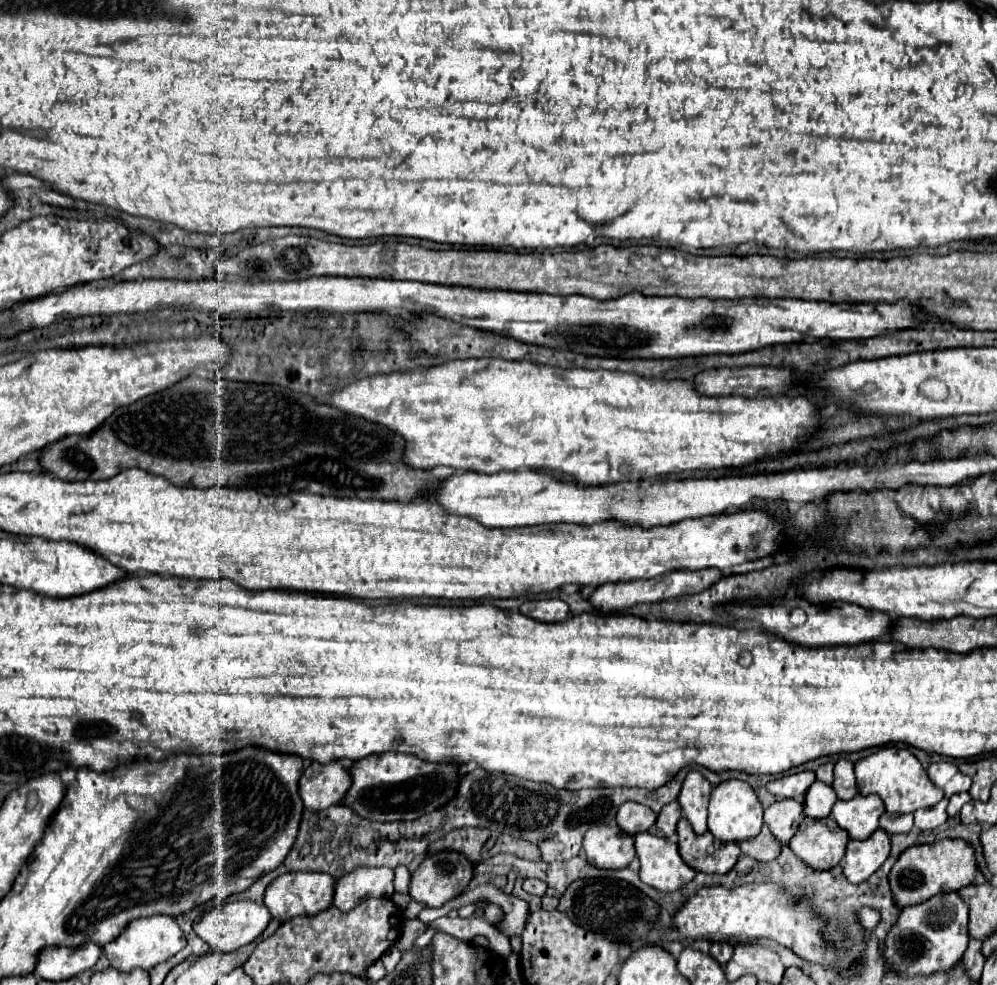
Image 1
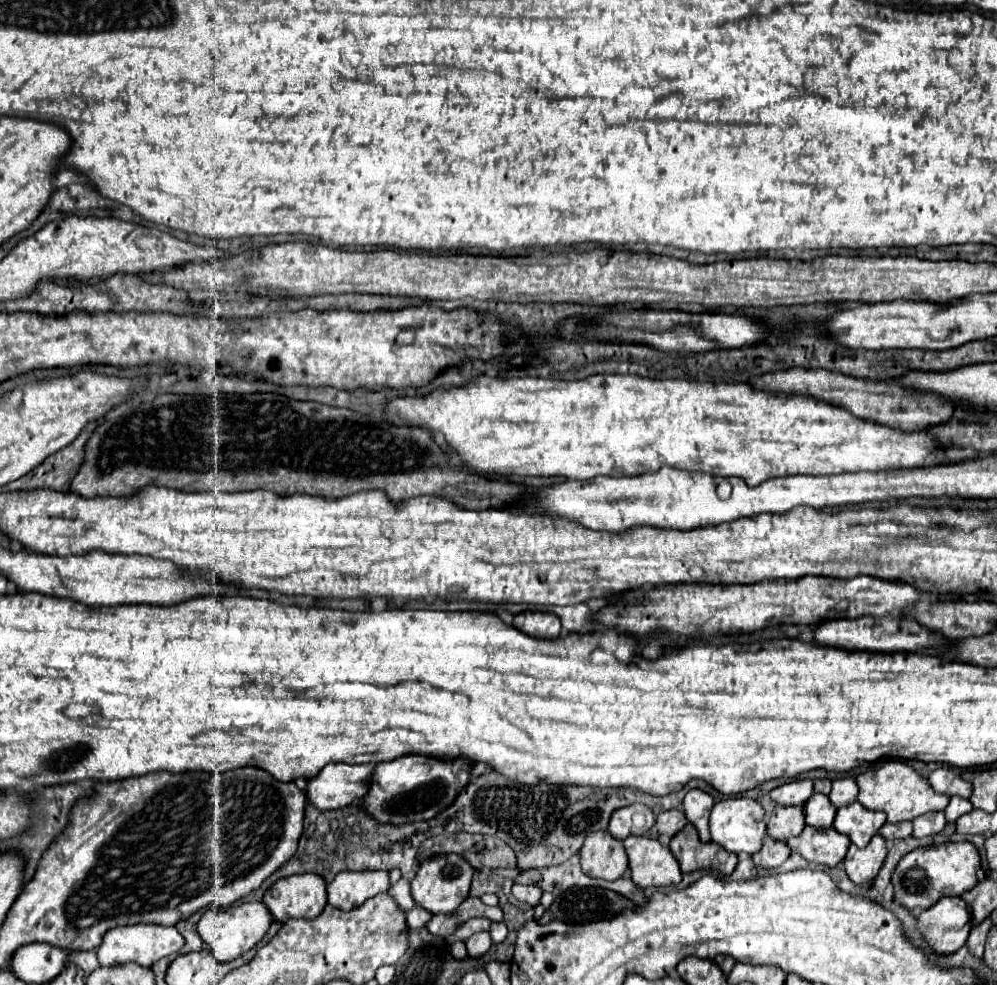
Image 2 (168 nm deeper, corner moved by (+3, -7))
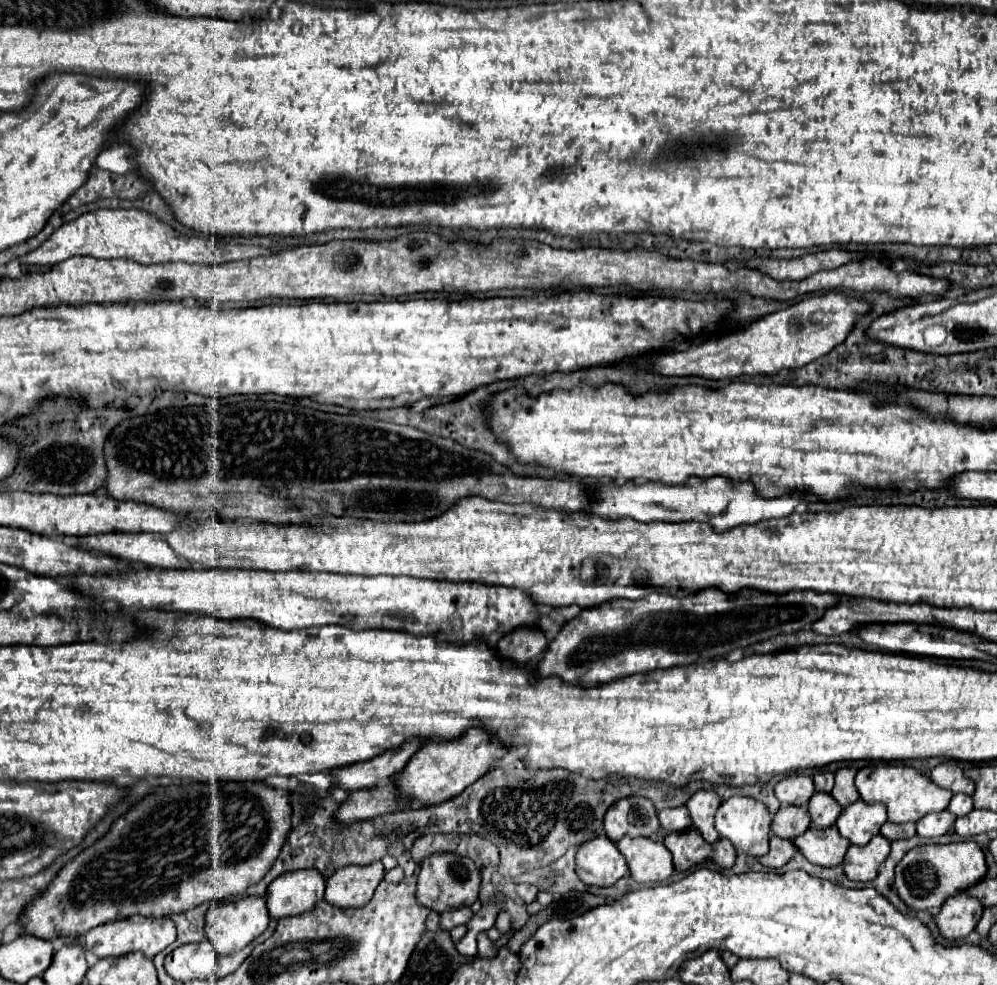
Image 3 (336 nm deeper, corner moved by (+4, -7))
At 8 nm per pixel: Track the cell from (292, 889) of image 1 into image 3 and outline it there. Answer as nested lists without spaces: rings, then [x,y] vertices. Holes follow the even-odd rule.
[[[298,869],[276,877],[266,891],[270,917],[284,919],[312,911],[324,899],[324,877],[316,869]]]

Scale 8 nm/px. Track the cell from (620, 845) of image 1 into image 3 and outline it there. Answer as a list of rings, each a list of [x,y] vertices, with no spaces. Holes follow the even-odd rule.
[[[606,835],[586,841],[576,853],[576,873],[588,885],[614,885],[626,871],[624,855]]]

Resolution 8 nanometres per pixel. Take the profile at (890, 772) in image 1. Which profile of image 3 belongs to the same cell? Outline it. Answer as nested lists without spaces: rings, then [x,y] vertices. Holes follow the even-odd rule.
[[[872,765],[864,767],[856,775],[856,789],[866,803],[884,803],[888,809],[890,823],[908,823],[918,821],[930,811],[944,811],[952,799],[948,789],[936,787],[928,777],[920,775],[912,767],[898,765]]]

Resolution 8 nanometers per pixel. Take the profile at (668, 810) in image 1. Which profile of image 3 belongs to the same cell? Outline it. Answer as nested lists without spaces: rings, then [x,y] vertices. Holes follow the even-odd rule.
[[[674,807],[674,809],[664,809],[658,813],[660,819],[660,827],[664,831],[684,831],[692,825],[690,821],[690,813],[686,807]]]

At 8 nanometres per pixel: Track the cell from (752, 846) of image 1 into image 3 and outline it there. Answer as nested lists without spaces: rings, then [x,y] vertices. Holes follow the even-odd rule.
[[[772,837],[770,839],[770,851],[762,857],[758,857],[758,861],[766,867],[774,867],[780,869],[784,863],[790,861],[790,857],[796,853],[796,847],[792,845],[790,839],[780,839],[780,837]]]

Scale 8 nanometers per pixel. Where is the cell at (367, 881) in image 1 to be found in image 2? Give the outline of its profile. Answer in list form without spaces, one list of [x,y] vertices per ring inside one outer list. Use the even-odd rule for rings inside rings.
[[[343,871],[327,885],[327,903],[351,911],[389,889],[387,871]]]

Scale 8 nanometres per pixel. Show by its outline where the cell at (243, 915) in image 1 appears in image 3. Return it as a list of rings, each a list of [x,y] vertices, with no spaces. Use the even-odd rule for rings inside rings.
[[[244,897],[240,901],[230,901],[230,903],[212,903],[206,913],[204,931],[208,941],[214,945],[216,953],[232,955],[244,949],[256,937],[260,937],[266,931],[268,923],[270,923],[270,915],[268,915],[264,897]]]

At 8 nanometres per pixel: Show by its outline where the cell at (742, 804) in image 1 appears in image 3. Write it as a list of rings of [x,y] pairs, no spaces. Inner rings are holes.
[[[730,797],[716,811],[716,831],[732,841],[736,851],[746,855],[766,855],[770,839],[770,815],[764,803],[752,797]]]

